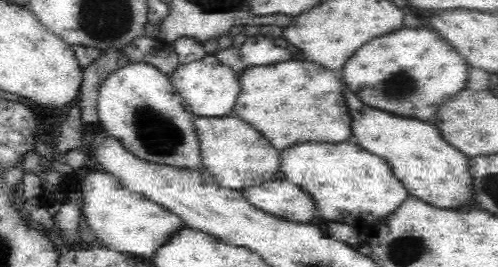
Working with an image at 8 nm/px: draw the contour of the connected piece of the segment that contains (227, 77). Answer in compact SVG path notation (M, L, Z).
M206 54L190 62L179 63L168 75L172 86L194 115L223 117L230 115L234 100L238 96L237 72L222 64L215 54Z

